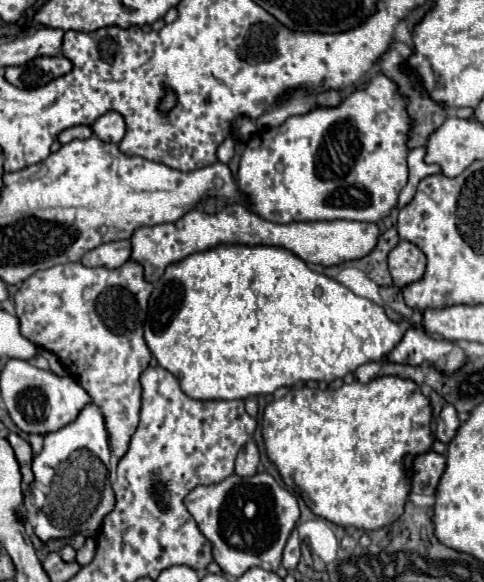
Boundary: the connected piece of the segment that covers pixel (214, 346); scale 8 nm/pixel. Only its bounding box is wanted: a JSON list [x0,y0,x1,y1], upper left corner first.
[144,245,408,401]

